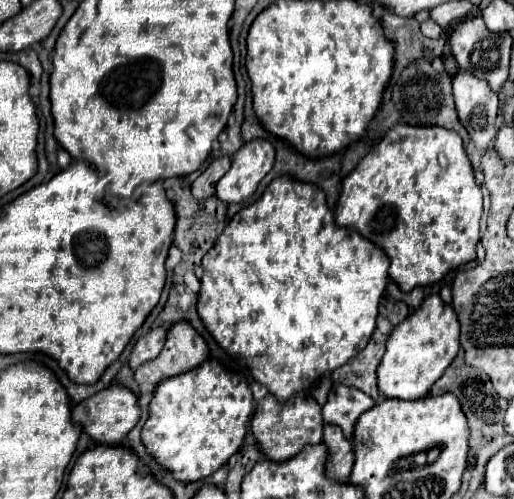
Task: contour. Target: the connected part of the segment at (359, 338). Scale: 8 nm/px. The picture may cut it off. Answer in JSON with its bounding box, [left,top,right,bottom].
[197,176,389,402]

